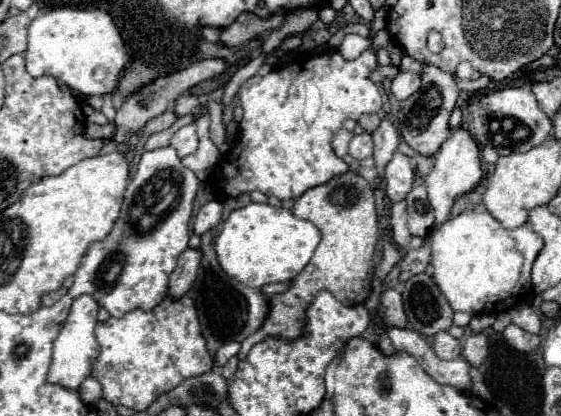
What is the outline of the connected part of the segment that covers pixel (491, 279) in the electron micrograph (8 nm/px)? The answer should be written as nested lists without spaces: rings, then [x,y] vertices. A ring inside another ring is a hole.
[[[482,206],[462,212],[450,220],[446,220],[438,230],[434,228],[428,236],[430,248],[432,248],[432,268],[434,268],[434,282],[442,290],[444,298],[450,302],[450,306],[456,312],[468,312],[468,314],[480,314],[480,312],[502,312],[510,306],[514,306],[524,294],[530,292],[530,268],[538,252],[542,250],[542,238],[530,230],[530,226],[520,226],[514,230],[502,228]]]

